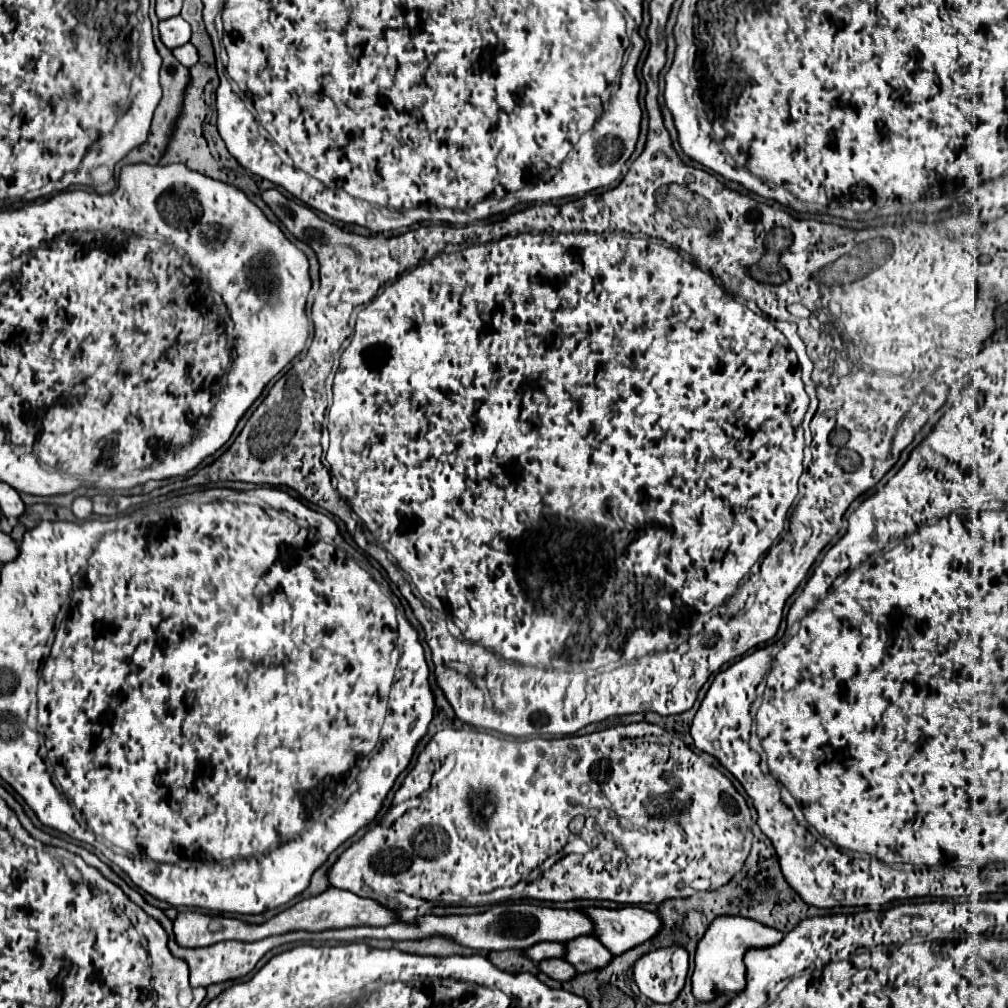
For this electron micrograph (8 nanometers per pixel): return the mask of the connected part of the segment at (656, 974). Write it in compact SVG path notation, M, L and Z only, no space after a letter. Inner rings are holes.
M659 948L637 960L635 982L643 996L657 1004L671 1004L683 990L687 970L689 954L685 948Z

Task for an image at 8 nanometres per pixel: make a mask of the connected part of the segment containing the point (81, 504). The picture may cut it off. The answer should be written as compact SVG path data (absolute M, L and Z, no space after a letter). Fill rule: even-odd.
M79 496L79 498L73 502L71 510L73 510L73 514L75 514L77 520L85 520L85 518L91 516L91 500L85 498L85 496Z

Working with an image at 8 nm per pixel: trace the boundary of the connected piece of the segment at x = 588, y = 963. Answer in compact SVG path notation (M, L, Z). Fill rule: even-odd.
M587 936L587 938L577 938L573 942L567 942L565 960L569 960L579 974L587 974L591 970L601 970L609 966L613 954L595 936Z

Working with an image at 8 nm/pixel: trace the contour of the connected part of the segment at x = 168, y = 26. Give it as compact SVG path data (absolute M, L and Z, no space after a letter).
M175 16L171 20L159 22L159 32L161 32L161 42L169 50L187 44L189 38L191 38L191 28L189 28L189 24L181 16Z

